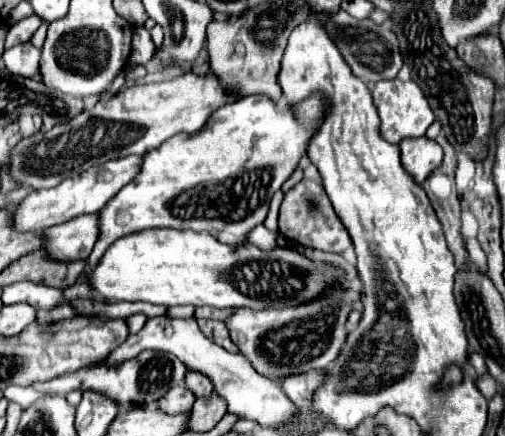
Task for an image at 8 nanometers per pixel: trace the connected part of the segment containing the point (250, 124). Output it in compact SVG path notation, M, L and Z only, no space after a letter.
M320 93L310 95L300 105L282 109L266 95L250 95L242 97L236 103L228 103L214 111L202 131L196 133L178 133L166 139L158 149L148 151L142 157L142 165L138 175L124 185L104 209L100 209L98 219L98 241L88 257L88 263L98 263L104 251L114 243L118 237L154 229L154 227L174 227L174 229L192 229L192 231L206 231L214 235L218 241L228 245L244 245L248 243L248 233L264 223L268 203L282 187L282 183L292 175L298 161L306 155L306 145L314 135L318 123L324 115L324 99Z

